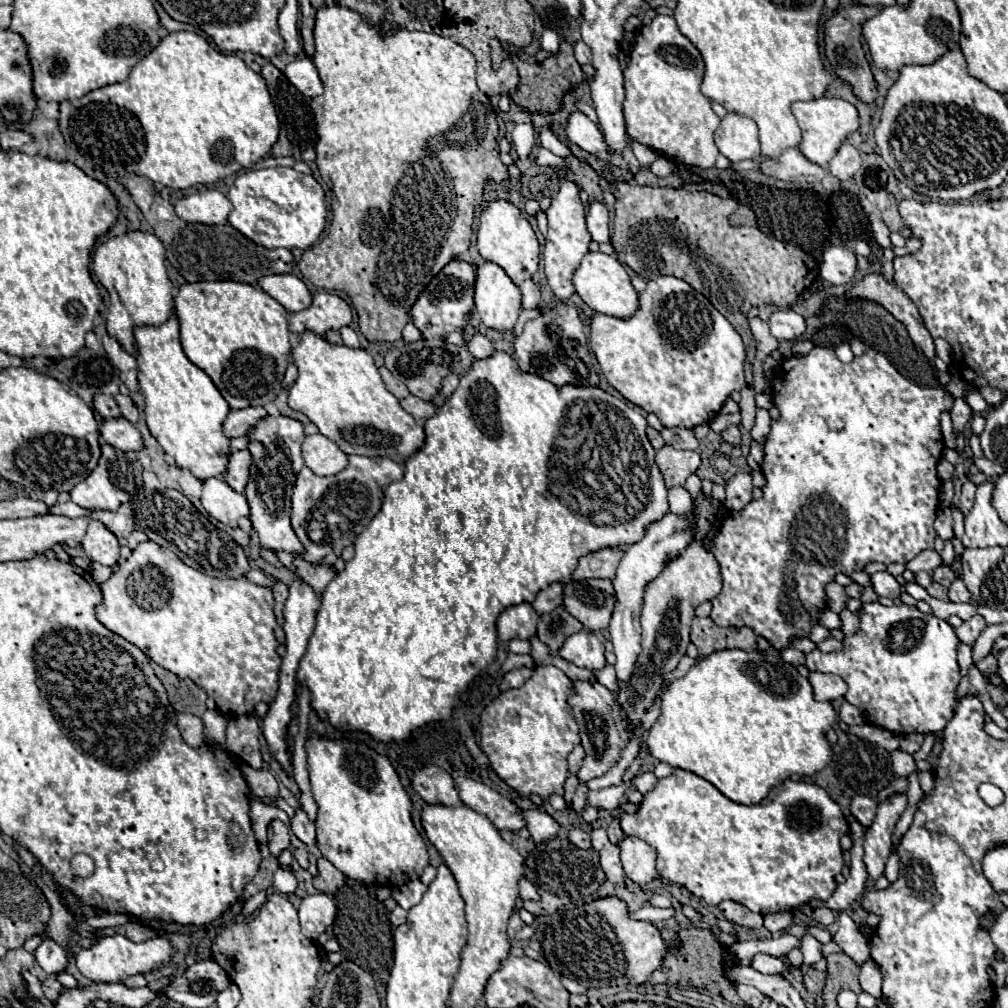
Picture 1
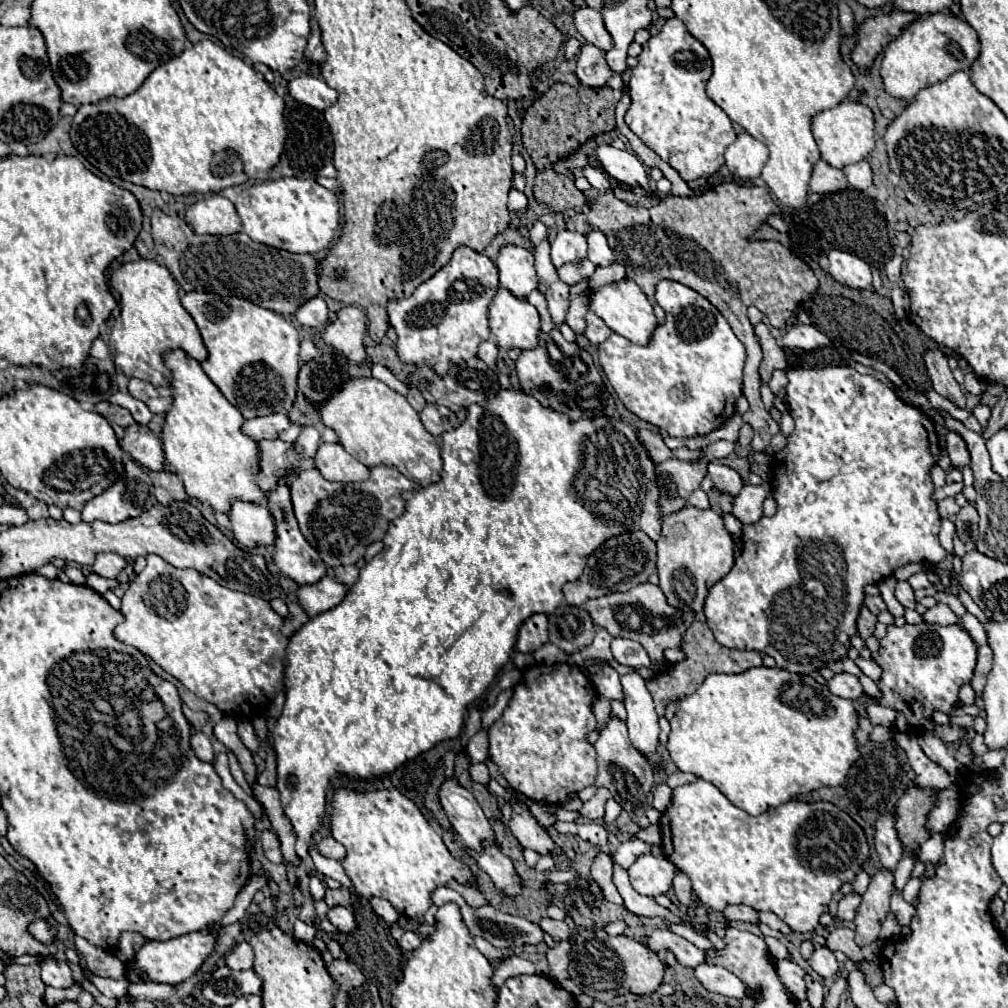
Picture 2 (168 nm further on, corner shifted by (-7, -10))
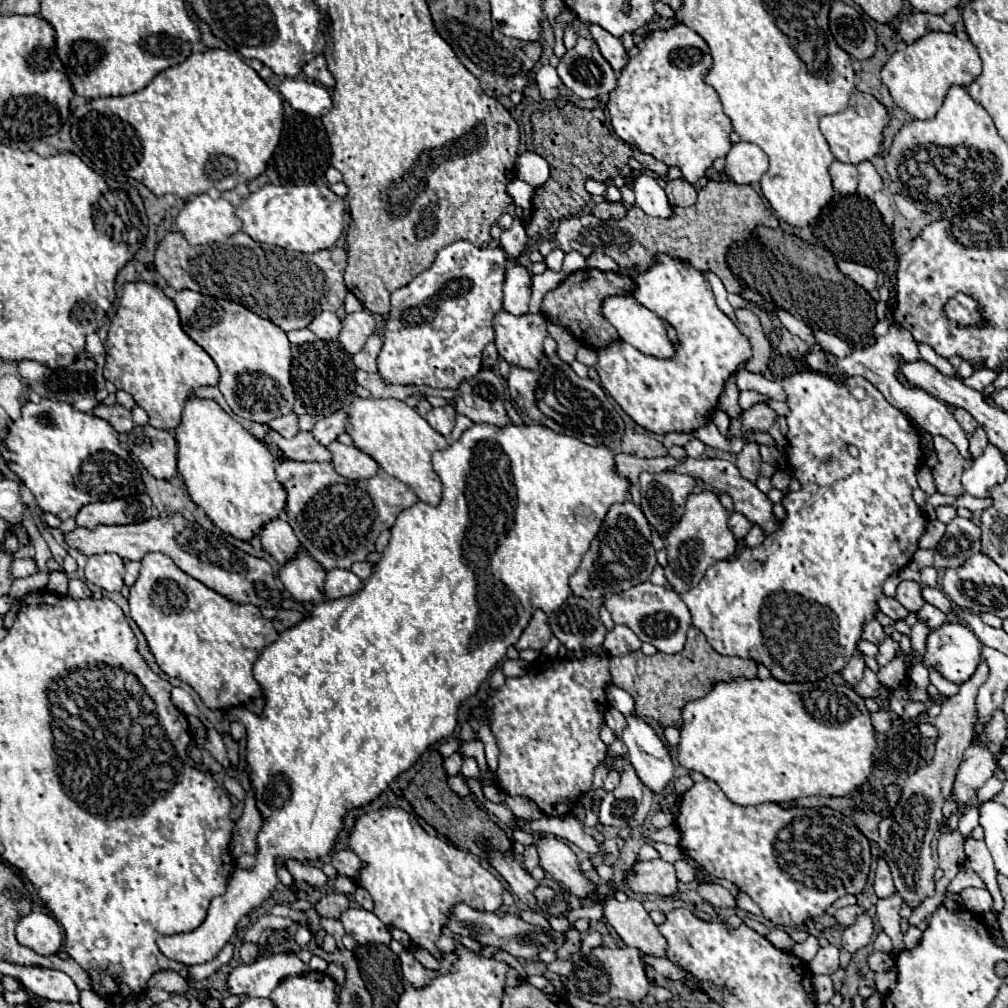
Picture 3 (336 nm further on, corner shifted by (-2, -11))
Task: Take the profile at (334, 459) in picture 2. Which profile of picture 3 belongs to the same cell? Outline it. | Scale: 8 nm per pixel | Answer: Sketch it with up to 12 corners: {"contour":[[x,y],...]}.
{"contour":[[328,445],[336,473],[370,479],[380,465],[354,445]]}

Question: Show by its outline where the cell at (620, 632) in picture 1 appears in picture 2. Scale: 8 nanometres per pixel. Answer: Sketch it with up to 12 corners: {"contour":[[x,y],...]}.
{"contour":[[621,676],[631,744],[651,764],[659,724],[645,678]]}

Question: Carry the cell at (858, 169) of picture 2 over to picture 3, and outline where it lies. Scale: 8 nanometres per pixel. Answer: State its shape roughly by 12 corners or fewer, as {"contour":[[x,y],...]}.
{"contour":[[870,161],[858,165],[858,193],[874,197],[884,187]]}

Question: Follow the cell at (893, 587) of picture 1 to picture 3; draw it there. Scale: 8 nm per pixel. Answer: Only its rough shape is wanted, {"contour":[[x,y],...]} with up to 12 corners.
{"contour":[[902,581],[896,599],[908,609],[924,605],[922,583]]}

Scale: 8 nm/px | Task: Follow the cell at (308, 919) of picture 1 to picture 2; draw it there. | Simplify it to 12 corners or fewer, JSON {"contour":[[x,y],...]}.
{"contour":[[345,906],[329,910],[327,920],[339,932],[355,928],[353,912]]}

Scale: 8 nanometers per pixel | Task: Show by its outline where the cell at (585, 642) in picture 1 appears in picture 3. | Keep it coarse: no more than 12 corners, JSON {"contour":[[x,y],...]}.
{"contour":[[610,685],[608,703],[622,715],[634,715],[634,699],[624,689]]}

